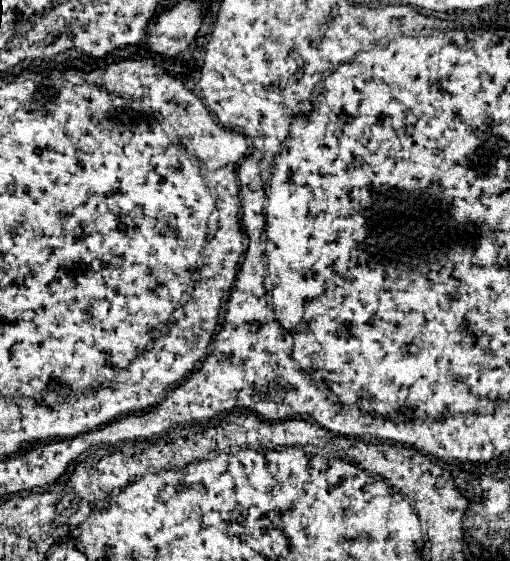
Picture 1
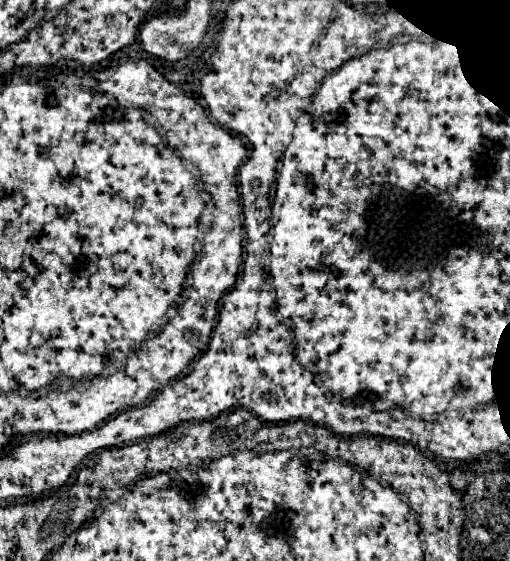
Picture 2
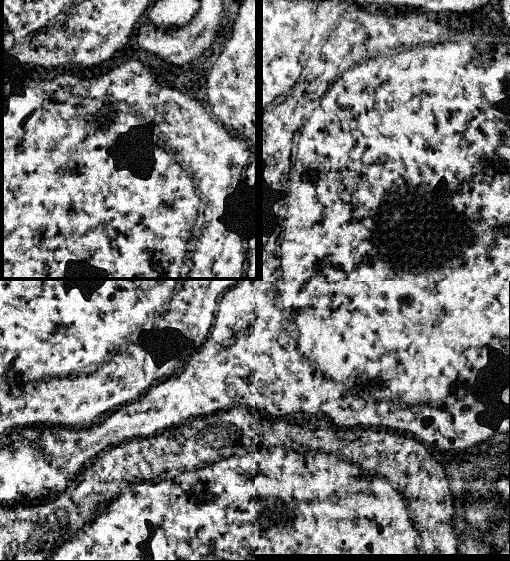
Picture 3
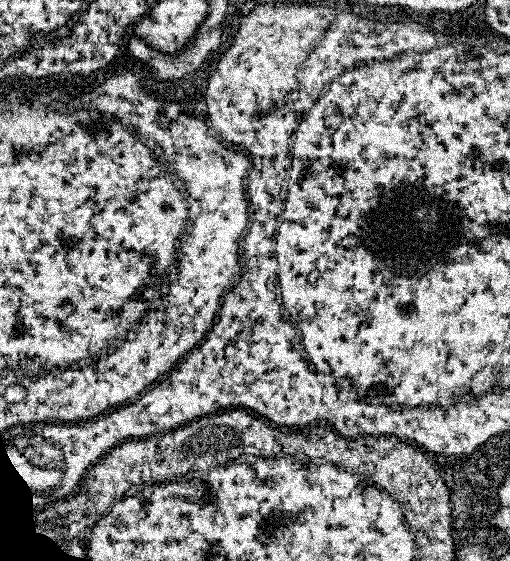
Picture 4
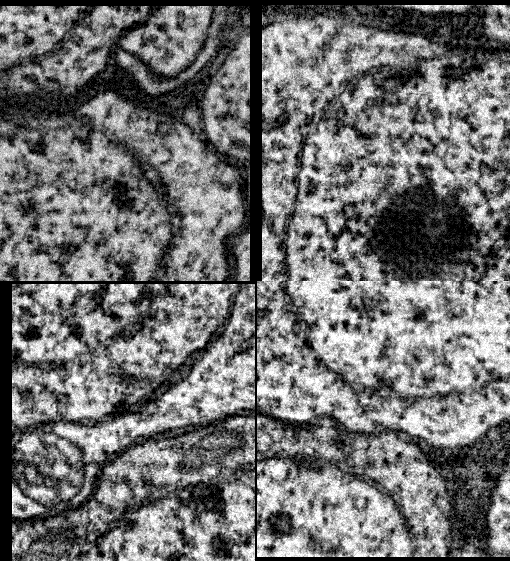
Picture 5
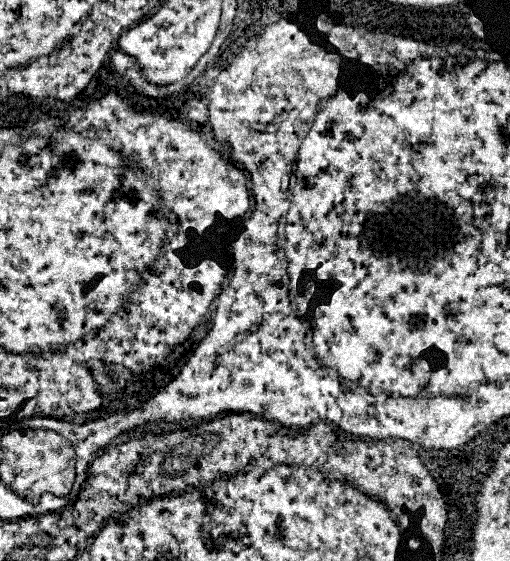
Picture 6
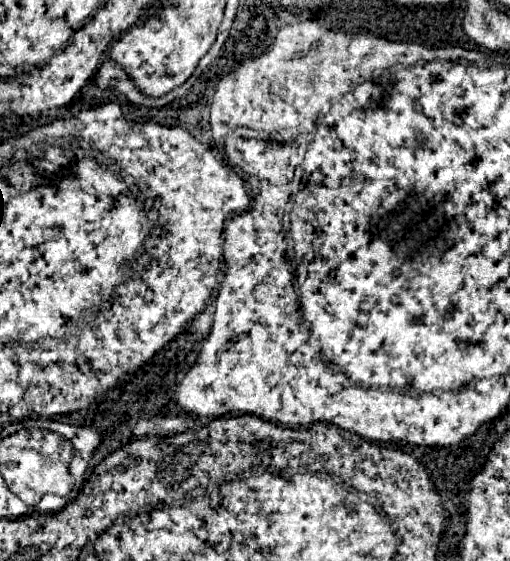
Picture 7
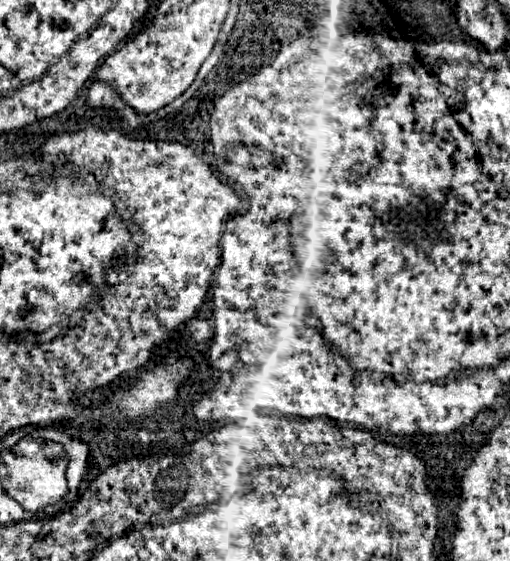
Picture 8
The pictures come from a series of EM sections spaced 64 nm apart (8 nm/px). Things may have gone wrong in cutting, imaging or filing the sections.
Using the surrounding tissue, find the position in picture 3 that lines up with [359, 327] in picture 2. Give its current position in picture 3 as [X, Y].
[358, 319]

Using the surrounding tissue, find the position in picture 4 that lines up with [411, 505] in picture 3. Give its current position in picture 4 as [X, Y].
[412, 513]

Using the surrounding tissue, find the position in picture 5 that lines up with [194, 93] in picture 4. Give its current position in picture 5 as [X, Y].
[189, 98]

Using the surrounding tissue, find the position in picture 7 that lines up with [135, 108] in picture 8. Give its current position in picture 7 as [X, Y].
[136, 101]

